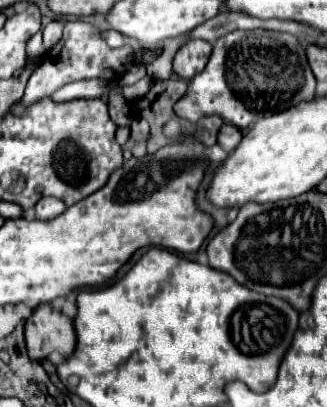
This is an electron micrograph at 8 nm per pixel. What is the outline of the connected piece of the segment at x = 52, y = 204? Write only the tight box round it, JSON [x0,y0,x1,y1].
[36,198,66,220]

